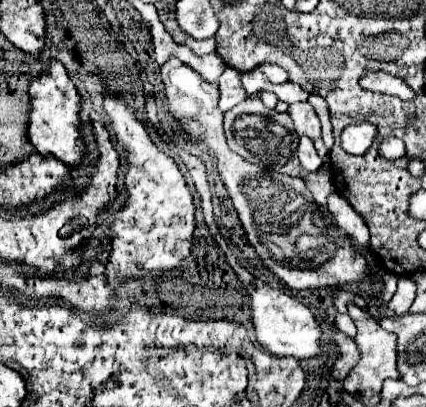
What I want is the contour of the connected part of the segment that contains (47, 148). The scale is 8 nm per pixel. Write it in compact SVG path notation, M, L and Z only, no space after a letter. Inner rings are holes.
M52 61L48 73L38 77L30 85L30 99L32 99L32 113L30 113L30 121L28 121L30 143L38 149L40 155L44 155L44 157L52 155L58 161L62 161L68 169L80 167L88 153L86 141L80 131L82 97L60 61Z

